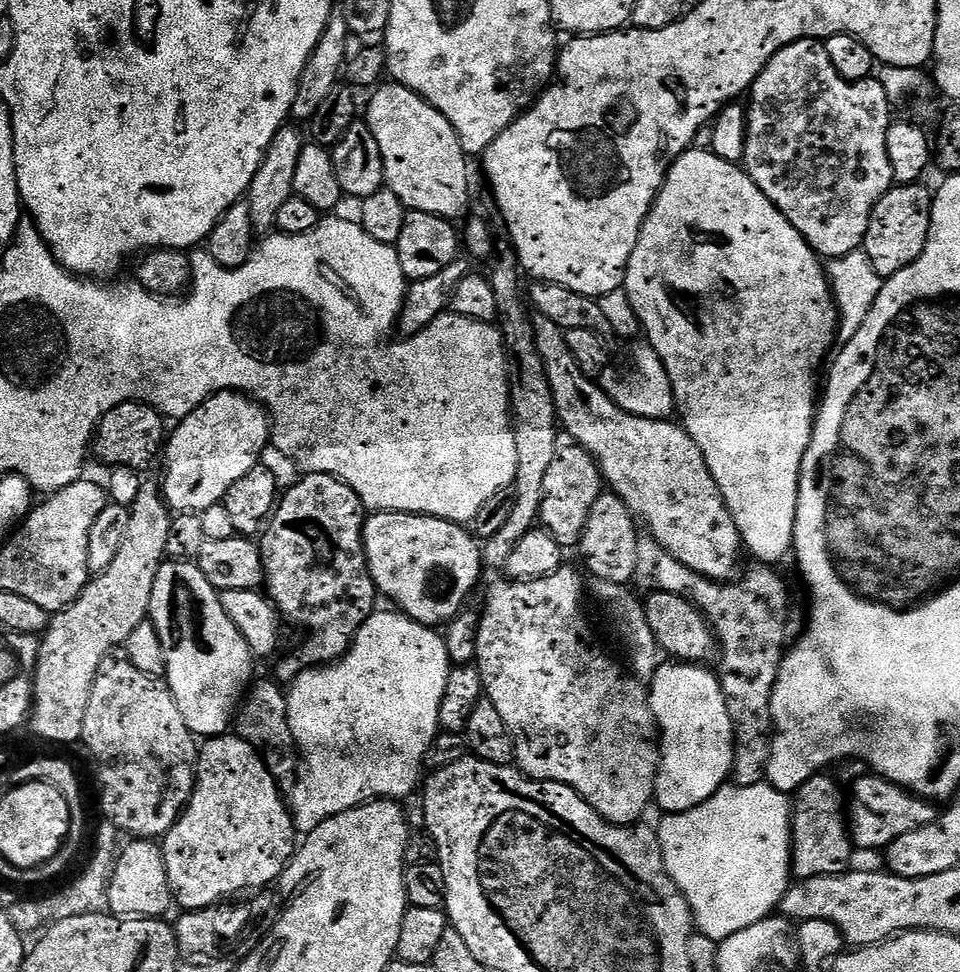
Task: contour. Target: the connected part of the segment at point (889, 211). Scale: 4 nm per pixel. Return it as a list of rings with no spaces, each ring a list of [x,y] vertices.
[[[923,183],[896,184],[874,206],[874,214],[870,214],[870,226],[866,230],[863,252],[868,255],[874,270],[882,278],[898,274],[906,266],[910,266],[922,254],[928,241],[932,225],[933,189],[923,188]]]

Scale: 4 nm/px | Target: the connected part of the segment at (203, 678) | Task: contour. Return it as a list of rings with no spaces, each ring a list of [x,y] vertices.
[[[168,558],[154,581],[148,615],[162,642],[166,658],[166,683],[178,702],[178,710],[182,710],[182,718],[186,718],[186,726],[197,738],[225,735],[233,727],[234,717],[253,683],[254,657],[238,626],[230,622],[220,601],[220,592],[206,582],[206,574],[202,574],[199,564],[184,558]]]

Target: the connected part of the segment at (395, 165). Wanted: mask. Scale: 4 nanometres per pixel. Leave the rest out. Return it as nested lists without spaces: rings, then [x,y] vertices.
[[[384,82],[379,85],[371,93],[372,101],[368,104],[368,117],[366,123],[368,128],[374,134],[374,138],[378,141],[378,150],[382,150],[382,162],[384,163],[384,183],[388,189],[394,194],[398,194],[398,198],[404,203],[405,209],[414,212],[425,212],[426,214],[434,214],[441,216],[444,220],[453,222],[459,221],[459,216],[468,208],[468,163],[469,157],[466,155],[464,148],[458,142],[458,134],[454,130],[454,126],[450,126],[450,122],[437,108],[427,104],[417,92],[412,92],[406,86],[395,82]]]

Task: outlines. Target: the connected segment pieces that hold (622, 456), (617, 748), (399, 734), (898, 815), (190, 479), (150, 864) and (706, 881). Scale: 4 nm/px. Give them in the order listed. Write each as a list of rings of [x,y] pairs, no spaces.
[[[541,315],[535,317],[534,323],[538,354],[542,354],[542,362],[550,378],[550,390],[554,390],[554,406],[559,427],[563,431],[565,428],[572,435],[569,437],[582,445],[594,458],[600,468],[600,475],[604,477],[605,485],[615,492],[618,498],[622,498],[622,502],[626,502],[628,509],[643,527],[644,524],[648,527],[645,528],[647,535],[654,537],[675,560],[682,562],[682,566],[702,574],[709,580],[731,581],[737,575],[736,566],[744,548],[743,541],[694,438],[690,438],[688,431],[671,419],[651,420],[623,412],[613,402],[611,395],[605,389],[603,392],[599,388],[601,385],[597,381],[582,374],[582,366],[578,366],[570,346],[566,343],[565,329]]]
[[[562,566],[554,574],[550,574],[541,580],[514,580],[511,582],[503,582],[504,584],[496,584],[488,592],[488,601],[485,602],[484,608],[480,612],[480,629],[478,630],[478,642],[476,643],[476,664],[480,669],[480,677],[484,683],[484,691],[486,699],[494,702],[494,706],[498,706],[498,714],[502,714],[502,722],[506,722],[508,733],[512,735],[512,739],[516,746],[516,760],[518,761],[519,771],[526,776],[531,776],[533,780],[549,780],[550,782],[558,782],[570,786],[582,797],[593,810],[601,816],[603,820],[607,820],[609,824],[618,824],[621,826],[632,826],[637,823],[636,820],[648,808],[648,803],[653,803],[656,794],[656,777],[660,774],[660,749],[658,747],[658,729],[656,727],[656,719],[652,717],[652,701],[650,699],[649,689],[646,687],[645,681],[637,678],[627,667],[624,668],[612,656],[607,656],[606,653],[600,649],[600,644],[596,641],[596,636],[592,633],[592,628],[588,625],[588,616],[584,613],[584,592],[586,596],[586,584],[584,588],[584,580],[569,566]]]
[[[377,610],[370,618],[366,618],[364,625],[358,630],[358,634],[352,639],[352,645],[348,647],[348,653],[339,660],[323,666],[308,666],[291,681],[292,689],[287,689],[288,697],[288,721],[290,730],[296,739],[296,750],[302,761],[302,771],[298,776],[298,783],[290,792],[290,811],[292,822],[296,825],[297,833],[307,834],[318,830],[326,818],[334,818],[346,810],[360,808],[371,800],[395,800],[407,801],[407,796],[412,791],[419,789],[422,784],[420,771],[425,771],[424,758],[426,750],[430,750],[430,742],[440,732],[440,711],[442,710],[442,694],[446,694],[446,678],[450,671],[448,655],[446,654],[446,642],[443,635],[435,627],[420,624],[412,620],[399,610],[383,612]]]
[[[867,775],[857,778],[852,792],[850,788],[848,831],[852,834],[855,847],[886,850],[898,838],[902,838],[902,834],[910,834],[910,830],[922,830],[922,826],[930,826],[935,822],[938,808],[931,799],[921,798],[884,776]]]
[[[216,392],[202,406],[198,406],[198,410],[194,410],[186,419],[179,421],[175,425],[176,429],[171,429],[170,435],[166,440],[166,447],[162,452],[162,461],[164,460],[164,480],[162,479],[162,491],[166,504],[171,511],[176,514],[199,514],[205,512],[210,506],[221,503],[226,494],[226,490],[230,490],[230,486],[234,486],[234,482],[238,482],[238,478],[243,478],[250,469],[255,468],[261,463],[264,447],[267,449],[270,444],[270,417],[263,404],[259,400],[252,399],[251,396],[242,392]]]
[[[133,839],[132,844],[126,843],[119,849],[113,877],[109,882],[109,908],[108,912],[121,918],[160,918],[165,915],[168,907],[173,907],[172,888],[168,885],[166,862],[159,843],[150,840]]]
[[[768,782],[730,788],[719,788],[697,808],[691,808],[689,812],[665,815],[665,820],[658,824],[666,870],[691,906],[692,918],[699,935],[708,936],[717,942],[773,915],[788,893],[792,876],[794,808],[789,797]]]

